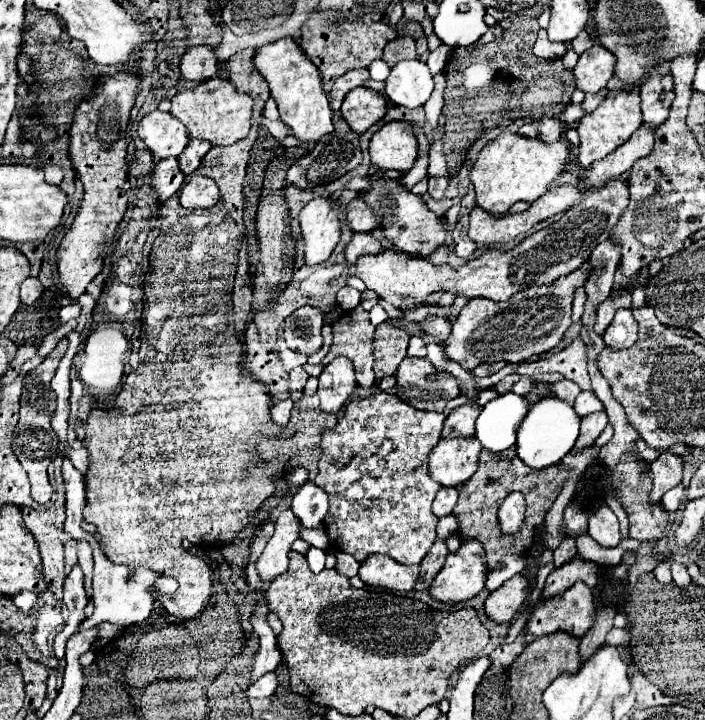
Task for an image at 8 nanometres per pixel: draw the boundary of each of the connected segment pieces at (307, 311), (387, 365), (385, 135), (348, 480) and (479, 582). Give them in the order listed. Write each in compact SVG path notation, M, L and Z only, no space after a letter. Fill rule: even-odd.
M300 307L292 315L288 315L282 323L284 331L284 341L288 349L302 353L302 355L312 355L322 347L322 321L324 313L318 307Z
M384 321L374 331L374 373L376 381L374 385L380 385L380 379L384 375L392 375L398 367L398 363L404 359L408 349L410 335L406 335L400 327L392 325L390 321Z
M388 121L370 139L370 157L378 169L406 173L416 159L416 137L408 121Z
M386 391L374 393L366 399L352 399L346 405L344 417L338 425L322 435L322 455L318 463L320 473L314 479L314 483L322 487L330 499L324 527L334 549L350 553L360 563L372 553L388 555L402 565L418 565L424 559L436 541L438 517L432 513L430 505L436 491L442 487L428 475L426 459L440 439L444 419L446 413L418 411Z
M466 539L456 553L448 555L444 567L430 585L430 595L444 603L468 601L484 589L486 573L488 565L482 543Z

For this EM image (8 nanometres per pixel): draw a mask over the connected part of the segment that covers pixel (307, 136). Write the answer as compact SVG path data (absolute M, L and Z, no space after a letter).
M290 37L260 47L258 53L252 57L252 63L268 83L270 95L278 105L280 119L290 127L294 137L298 137L300 141L316 143L322 135L332 133L332 111L330 101L322 89L320 69L314 67L314 63Z

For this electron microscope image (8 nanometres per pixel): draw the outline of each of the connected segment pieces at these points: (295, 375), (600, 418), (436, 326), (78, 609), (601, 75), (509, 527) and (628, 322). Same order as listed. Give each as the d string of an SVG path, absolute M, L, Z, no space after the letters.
M296 367L290 371L290 377L288 377L288 387L290 387L290 399L292 401L298 401L302 395L302 389L306 385L306 379L308 379L308 373L302 369L302 367Z
M598 411L598 413L582 417L582 421L580 421L580 435L578 435L576 447L570 453L582 453L588 445L592 445L596 441L596 437L604 431L606 425L608 425L606 411Z
M430 315L430 317L426 317L426 319L422 321L422 329L424 329L426 333L434 335L434 337L440 341L440 345L444 345L444 339L448 339L448 335L450 335L450 331L452 331L452 325L450 325L450 321L448 321L446 317Z
M74 565L72 573L66 577L66 583L64 583L64 603L70 611L70 617L68 617L64 629L54 639L54 653L58 659L64 657L64 647L66 647L68 637L80 629L80 625L84 621L84 607L88 601L90 601L90 597L86 595L86 589L84 589L82 567Z
M594 45L588 51L584 51L574 67L574 77L578 89L584 93L598 93L606 87L608 79L614 73L616 55L612 55L606 47Z
M510 493L498 507L498 525L502 535L516 535L524 527L524 495Z
M630 309L616 311L614 321L606 329L606 333L602 335L604 343L608 347L614 347L614 349L620 349L620 347L626 349L626 347L634 345L636 337L638 337L638 323L636 323L636 319L634 319Z

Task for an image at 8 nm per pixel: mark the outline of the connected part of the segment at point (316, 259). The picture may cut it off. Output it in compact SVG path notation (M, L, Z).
M326 197L314 199L300 211L298 221L304 241L304 263L324 263L340 239L338 201Z

